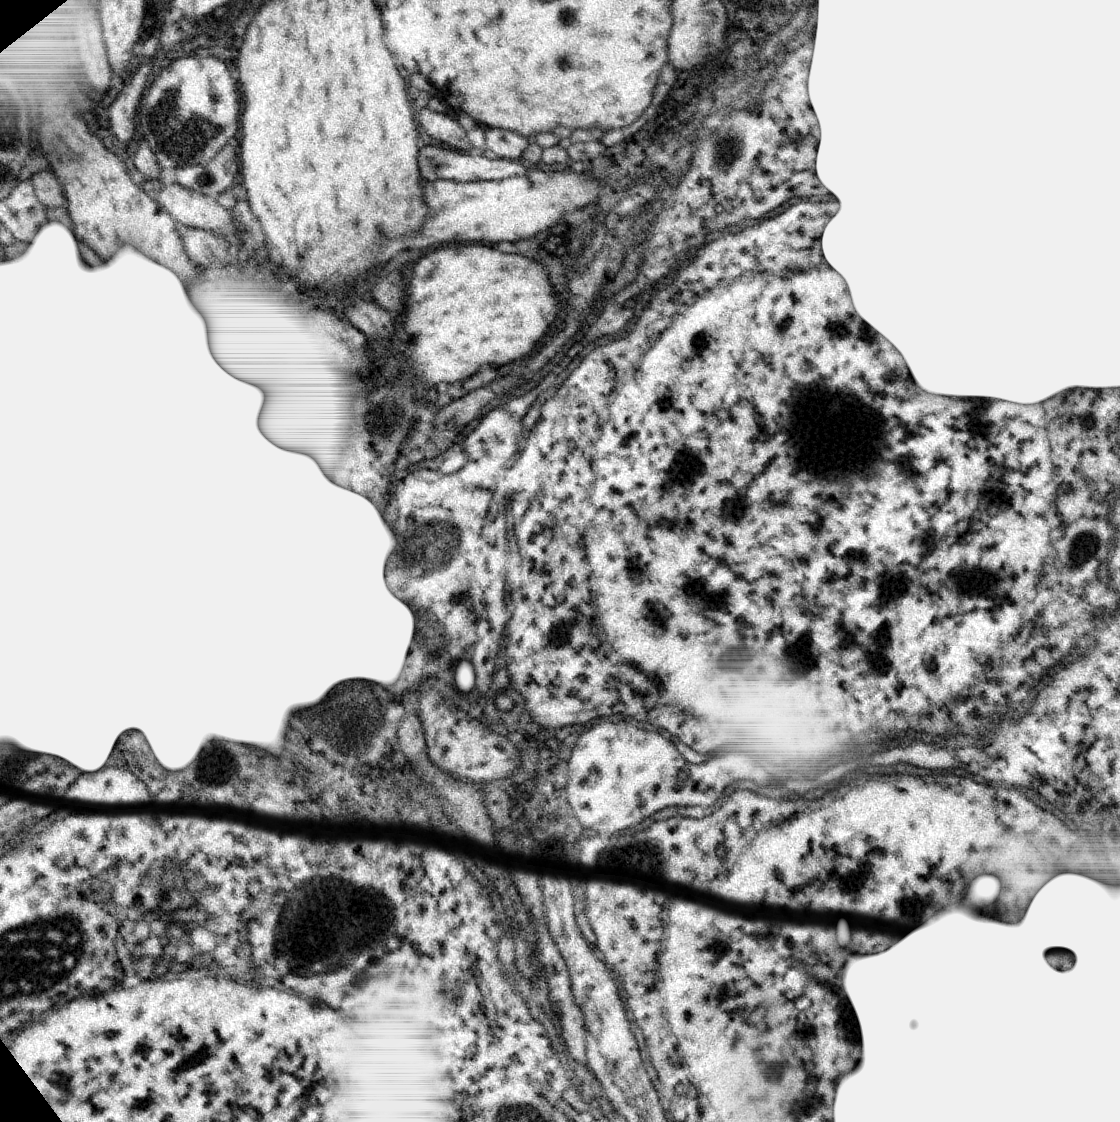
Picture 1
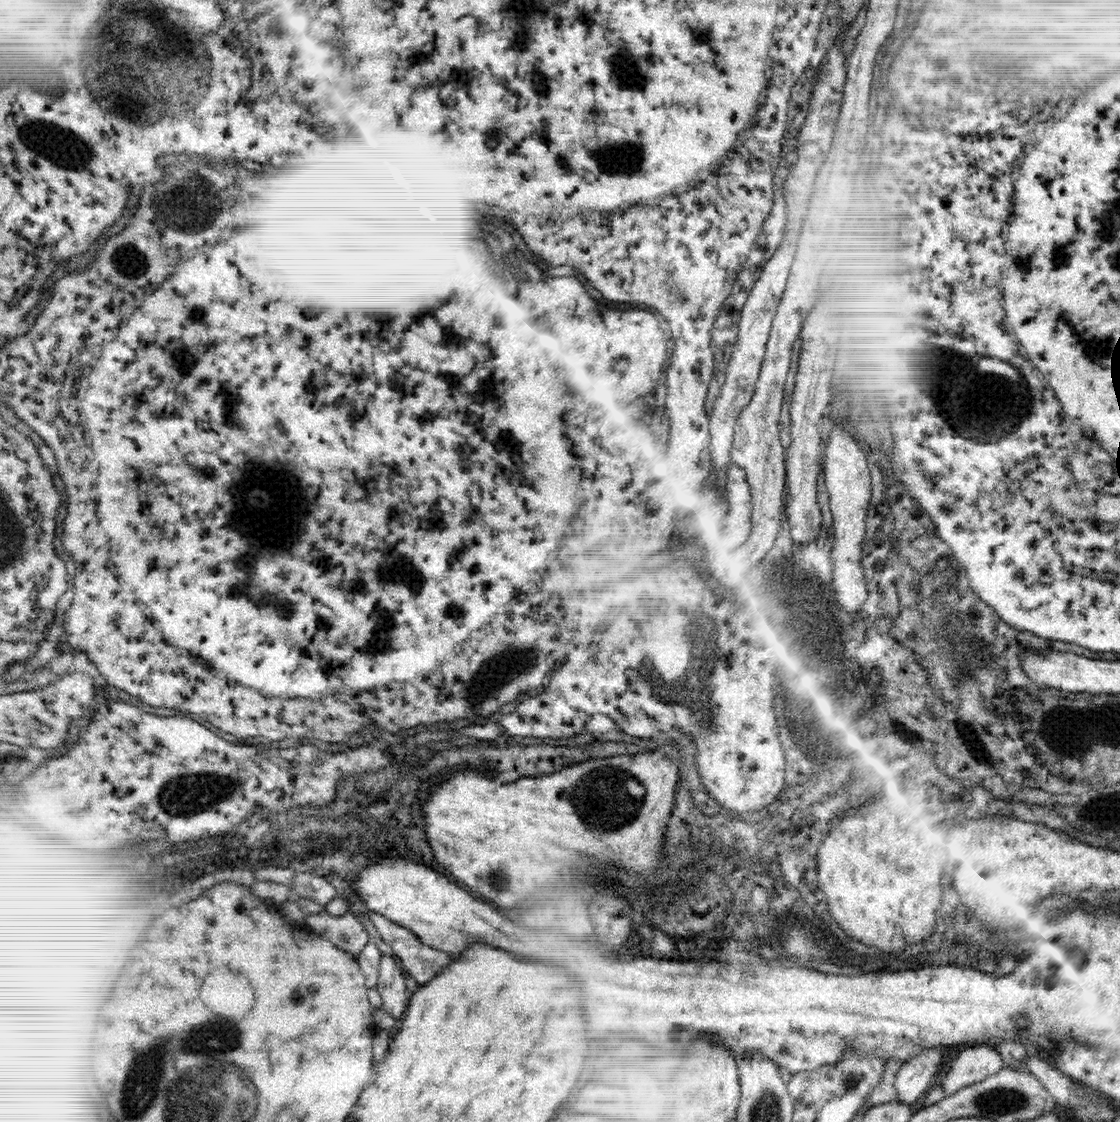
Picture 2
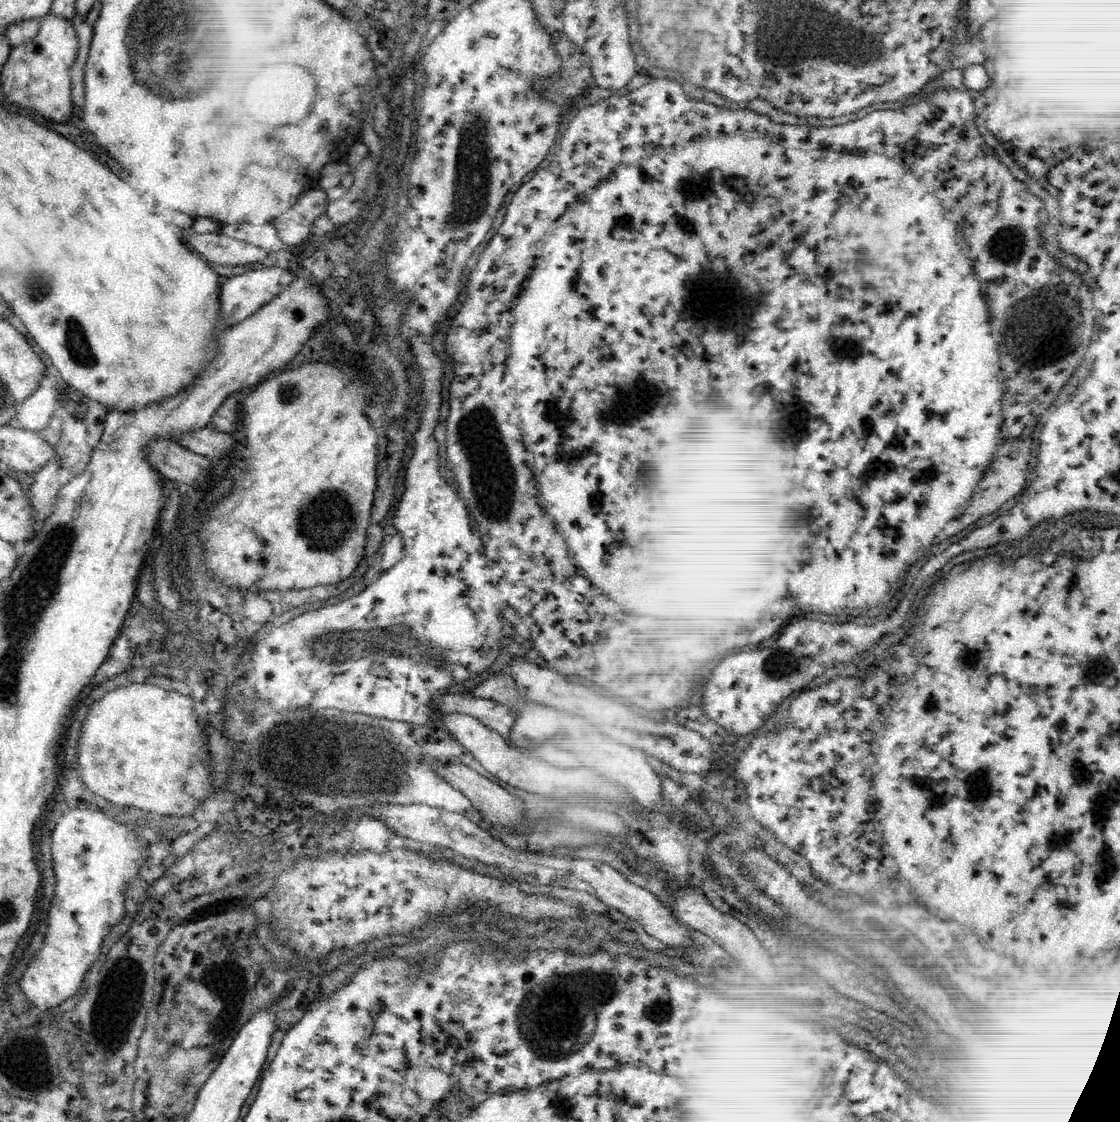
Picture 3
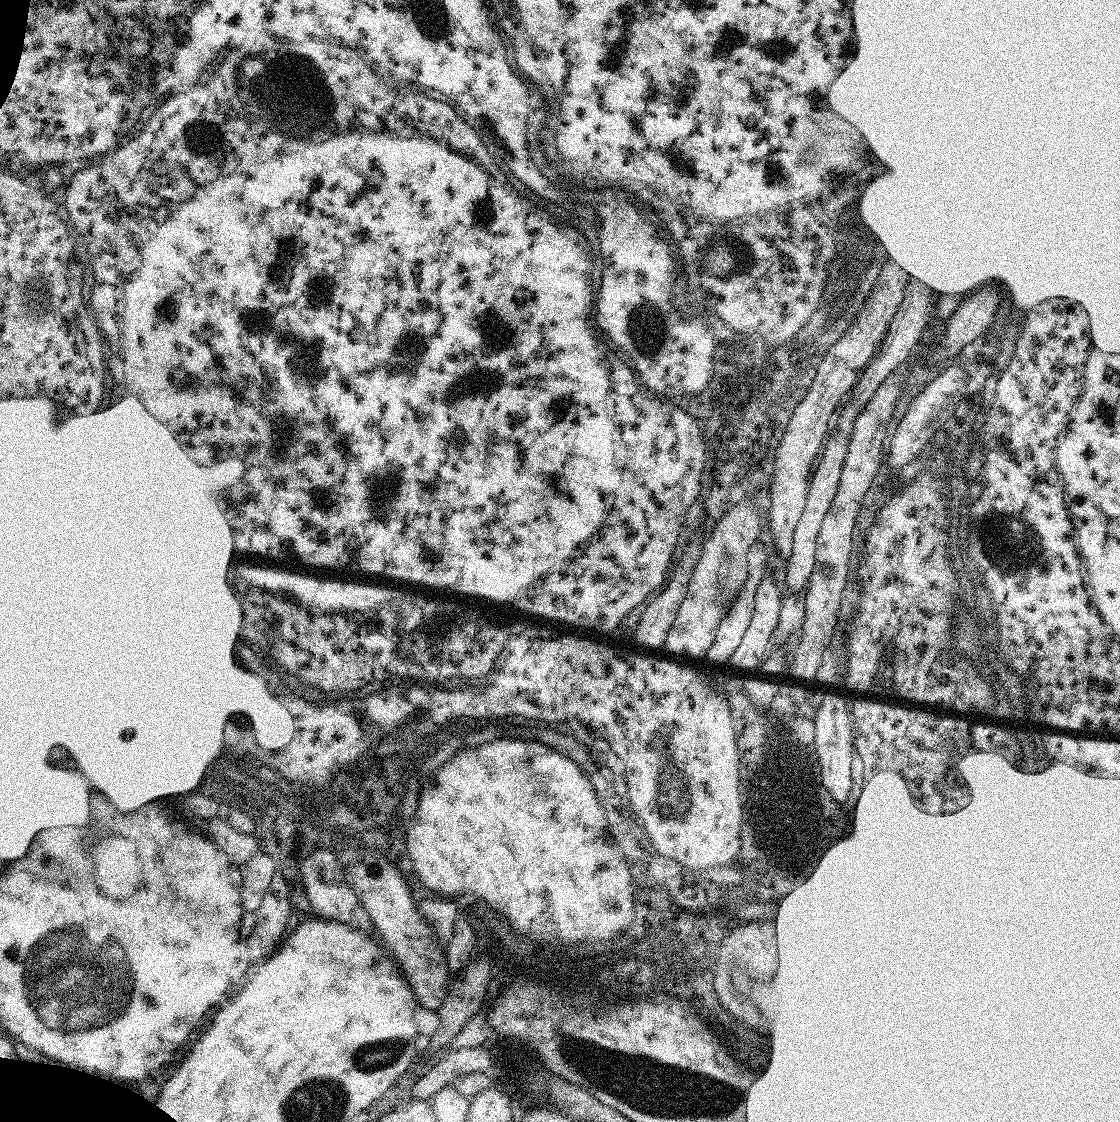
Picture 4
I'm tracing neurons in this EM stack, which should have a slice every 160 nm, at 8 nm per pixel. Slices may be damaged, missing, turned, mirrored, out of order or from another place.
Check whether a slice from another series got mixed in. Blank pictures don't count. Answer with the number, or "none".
none

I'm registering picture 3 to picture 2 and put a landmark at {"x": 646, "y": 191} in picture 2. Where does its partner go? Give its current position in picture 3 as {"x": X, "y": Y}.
{"x": 868, "y": 771}

